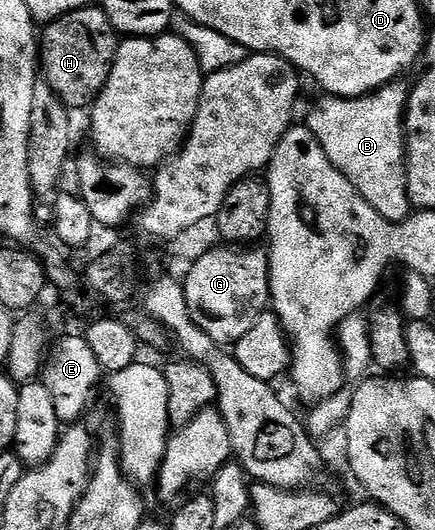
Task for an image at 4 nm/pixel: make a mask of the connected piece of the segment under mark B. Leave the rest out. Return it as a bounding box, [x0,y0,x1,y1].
[307,81,411,223]

